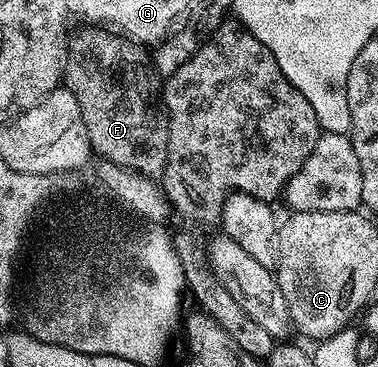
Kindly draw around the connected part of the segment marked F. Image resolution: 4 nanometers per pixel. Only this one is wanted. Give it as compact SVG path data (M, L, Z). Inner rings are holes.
M110 31L85 32L84 39L74 43L74 57L64 64L62 83L74 93L78 109L82 109L93 152L103 162L118 165L145 180L163 176L168 160L168 112L162 106L162 91L155 83L149 52L133 49Z

